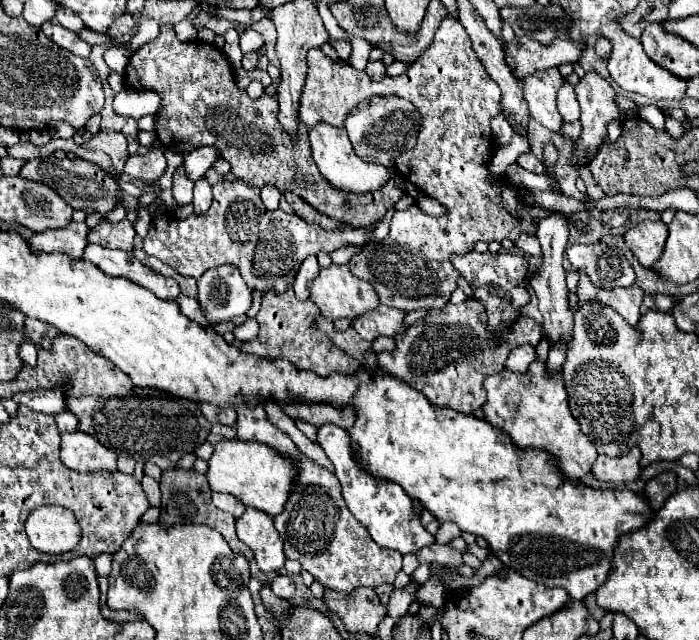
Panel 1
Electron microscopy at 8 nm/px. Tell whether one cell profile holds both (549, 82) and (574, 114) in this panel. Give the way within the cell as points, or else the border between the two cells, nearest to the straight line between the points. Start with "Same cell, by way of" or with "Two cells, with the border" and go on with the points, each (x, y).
Two cells, with the border (565, 81), (565, 84), (560, 88), (560, 90), (558, 90), (557, 95), (557, 109), (558, 112), (561, 114), (561, 117), (564, 119), (565, 123)

